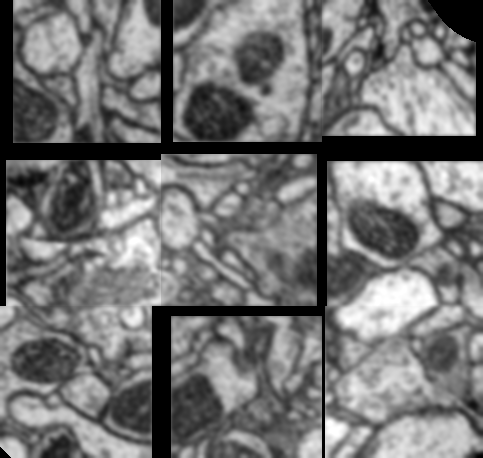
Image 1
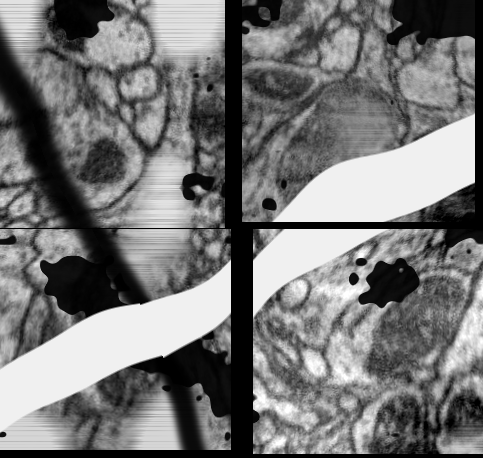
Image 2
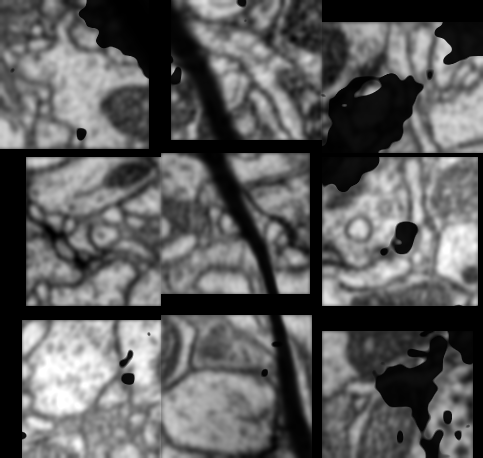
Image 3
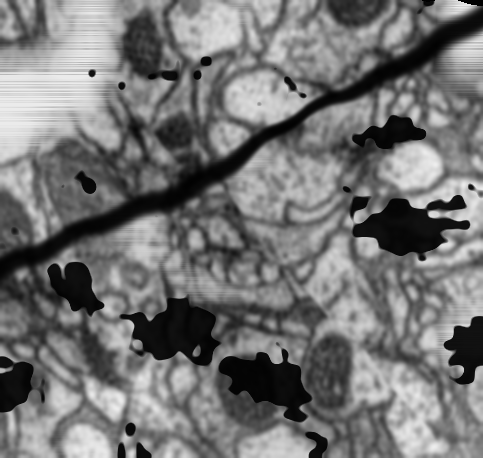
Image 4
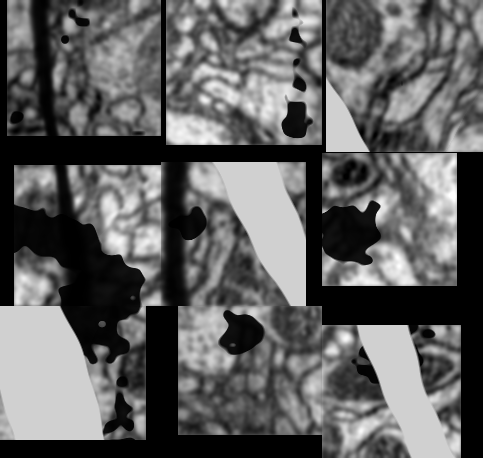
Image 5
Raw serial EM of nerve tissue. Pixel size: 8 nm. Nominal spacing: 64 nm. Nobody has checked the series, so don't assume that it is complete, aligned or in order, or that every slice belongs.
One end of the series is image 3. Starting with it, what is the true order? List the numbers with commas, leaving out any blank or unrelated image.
3, 1, 2, 5, 4

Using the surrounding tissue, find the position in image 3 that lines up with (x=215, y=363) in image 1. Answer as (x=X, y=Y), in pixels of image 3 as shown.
(x=341, y=301)

